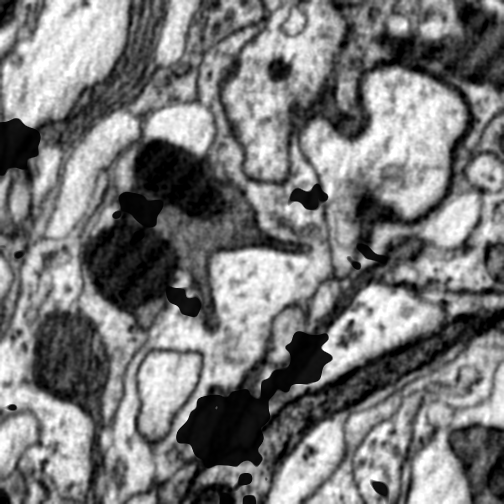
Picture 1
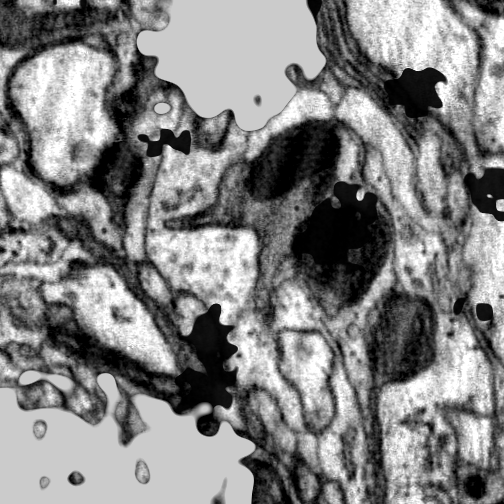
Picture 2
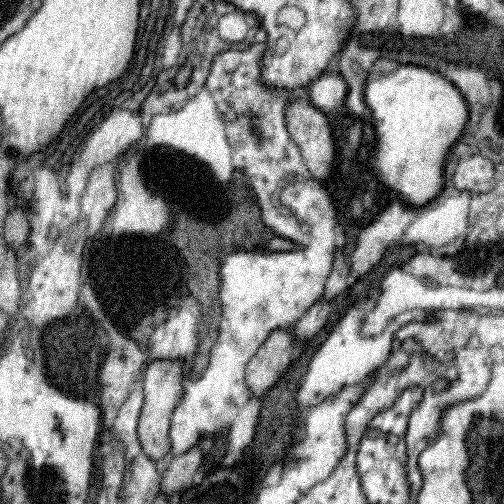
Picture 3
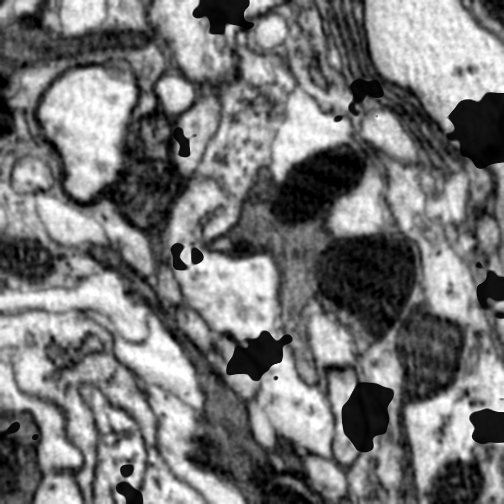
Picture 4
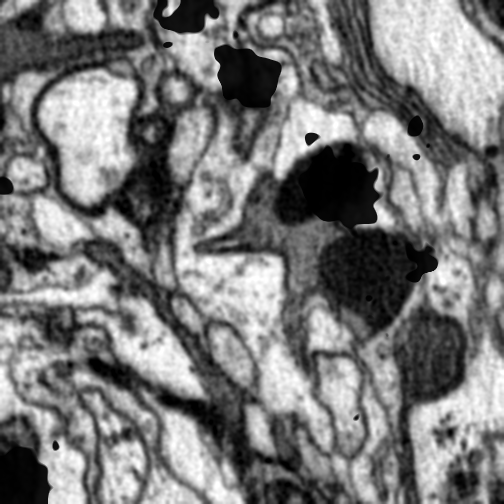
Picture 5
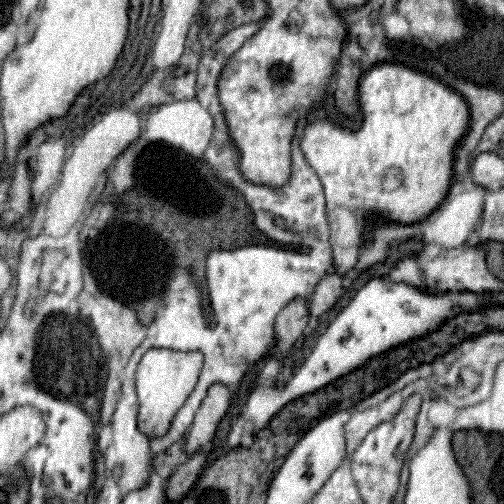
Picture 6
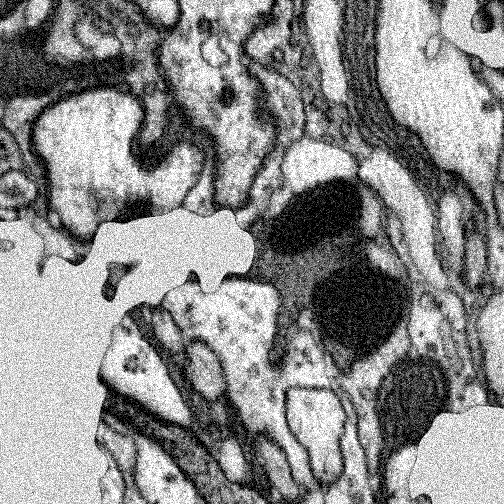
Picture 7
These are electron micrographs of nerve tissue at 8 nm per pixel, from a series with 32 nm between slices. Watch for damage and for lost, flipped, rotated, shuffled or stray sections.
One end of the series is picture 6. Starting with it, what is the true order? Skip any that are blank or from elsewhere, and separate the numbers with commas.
6, 1, 7, 2, 5, 3, 4

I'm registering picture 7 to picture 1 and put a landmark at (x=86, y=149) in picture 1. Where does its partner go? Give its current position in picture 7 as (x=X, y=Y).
(x=412, y=192)

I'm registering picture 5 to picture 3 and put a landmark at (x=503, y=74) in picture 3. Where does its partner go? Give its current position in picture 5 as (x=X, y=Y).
(x=0, y=74)

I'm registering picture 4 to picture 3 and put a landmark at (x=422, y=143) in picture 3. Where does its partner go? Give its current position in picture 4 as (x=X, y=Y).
(x=81, y=143)

